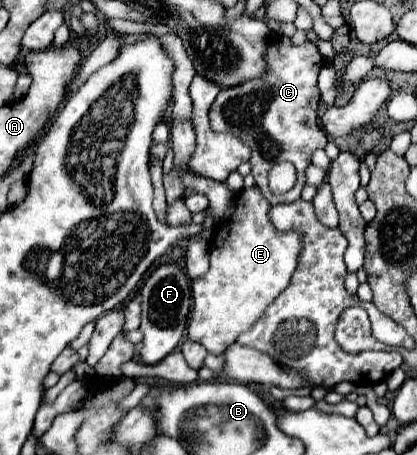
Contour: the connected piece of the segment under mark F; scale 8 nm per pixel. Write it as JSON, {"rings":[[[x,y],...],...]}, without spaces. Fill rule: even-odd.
{"rings":[[[162,264],[146,278],[140,296],[142,296],[140,330],[144,332],[144,348],[140,350],[140,358],[144,364],[158,364],[178,346],[184,334],[186,318],[190,312],[190,282],[180,264]]]}

